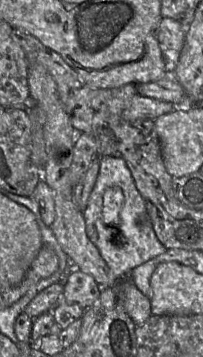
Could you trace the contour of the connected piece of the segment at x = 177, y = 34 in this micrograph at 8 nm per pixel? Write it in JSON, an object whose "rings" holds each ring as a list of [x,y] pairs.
{"rings":[[[162,18],[159,22],[155,36],[160,50],[170,64],[175,64],[185,42],[186,27],[173,18]]]}

